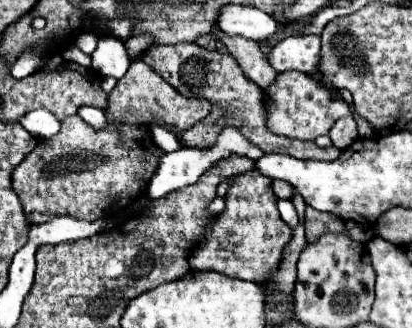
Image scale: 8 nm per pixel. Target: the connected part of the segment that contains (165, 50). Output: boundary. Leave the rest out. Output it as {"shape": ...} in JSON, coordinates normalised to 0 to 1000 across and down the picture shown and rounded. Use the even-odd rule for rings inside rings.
{"shape":[[[430,131],[430,137],[367,137],[347,162],[347,186],[386,223],[410,259],[420,259],[434,284],[444,290],[473,290],[473,296],[498,296],[517,314],[517,338],[507,345],[502,363],[493,363],[483,381],[468,381],[449,405],[434,405],[434,430],[449,448],[478,448],[478,454],[507,454],[532,399],[546,387],[580,387],[585,405],[609,424],[619,442],[638,454],[638,466],[701,466],[706,479],[721,485],[789,485],[808,491],[818,485],[833,460],[818,454],[813,442],[799,442],[789,454],[769,448],[760,430],[716,430],[716,424],[692,424],[682,412],[663,412],[648,399],[648,357],[643,357],[643,326],[633,308],[633,265],[604,247],[604,235],[590,223],[580,192],[570,186],[566,168],[536,162],[536,155],[502,155],[483,143],[478,131]]]}

